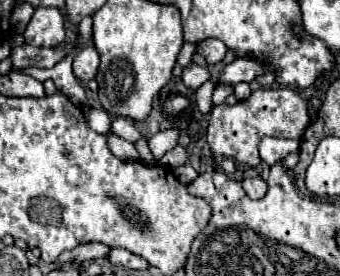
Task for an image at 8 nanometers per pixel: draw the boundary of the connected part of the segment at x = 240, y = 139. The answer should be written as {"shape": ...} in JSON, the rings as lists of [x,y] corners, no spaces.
{"shape":[[[259,88],[247,100],[241,100],[235,106],[227,106],[227,104],[213,106],[211,120],[207,126],[207,142],[213,150],[213,154],[235,158],[249,166],[257,166],[261,162],[257,146],[263,136],[297,138],[299,140],[303,136],[309,120],[311,118],[307,112],[307,104],[295,90],[291,90],[291,88]]]}

